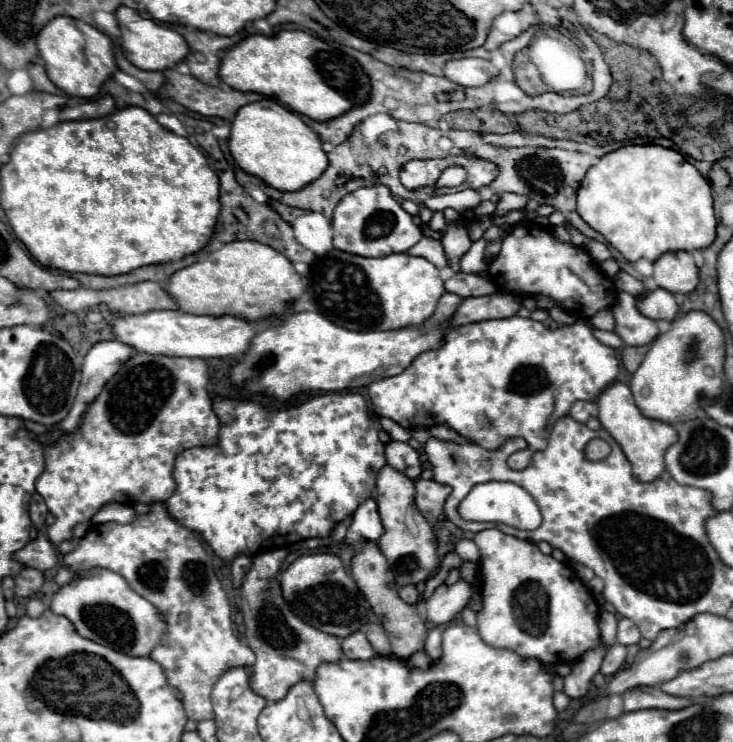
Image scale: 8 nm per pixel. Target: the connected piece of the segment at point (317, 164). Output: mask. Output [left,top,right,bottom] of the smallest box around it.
[228,99,328,191]

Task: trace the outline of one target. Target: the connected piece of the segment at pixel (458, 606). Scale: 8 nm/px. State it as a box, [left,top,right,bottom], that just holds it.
[426,581,472,627]

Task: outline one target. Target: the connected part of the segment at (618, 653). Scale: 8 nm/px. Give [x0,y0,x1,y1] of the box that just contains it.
[600,643,626,677]

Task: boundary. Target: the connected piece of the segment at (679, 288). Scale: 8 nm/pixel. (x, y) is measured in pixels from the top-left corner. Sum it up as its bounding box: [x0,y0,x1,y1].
[654,253,700,293]

